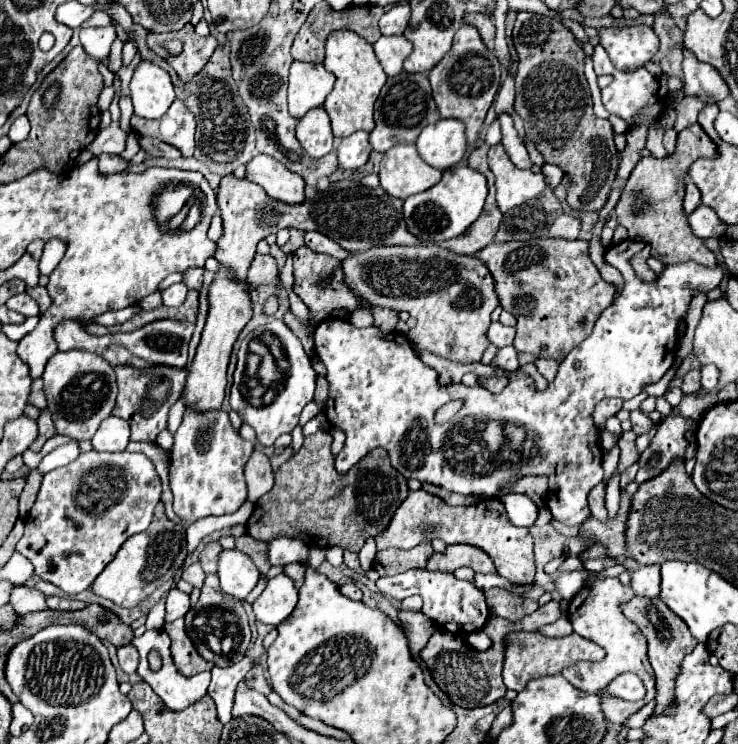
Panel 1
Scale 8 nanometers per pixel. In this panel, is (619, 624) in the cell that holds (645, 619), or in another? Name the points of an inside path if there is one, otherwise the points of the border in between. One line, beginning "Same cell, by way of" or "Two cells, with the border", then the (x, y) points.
Two cells, with the border (636, 596), (623, 606), (624, 615), (640, 628), (640, 631), (642, 631), (647, 639), (647, 654), (653, 674)

